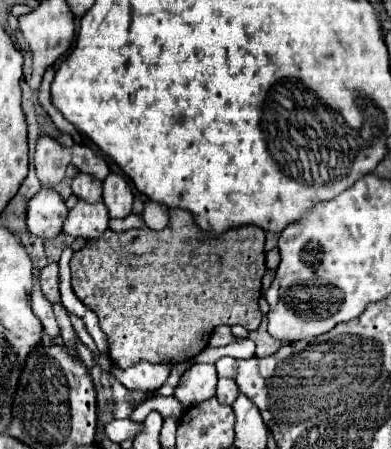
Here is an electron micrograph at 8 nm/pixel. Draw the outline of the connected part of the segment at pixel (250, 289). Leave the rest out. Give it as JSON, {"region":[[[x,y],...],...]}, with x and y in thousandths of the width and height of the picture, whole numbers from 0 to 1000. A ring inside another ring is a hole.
{"region":[[[437,468],[432,472],[432,499],[427,508],[396,517],[396,512],[381,512],[381,508],[340,508],[340,512],[325,512],[315,521],[294,521],[284,512],[263,517],[258,530],[243,530],[243,535],[228,535],[202,561],[187,566],[182,575],[182,637],[187,637],[187,650],[192,659],[228,686],[248,699],[248,713],[253,713],[253,726],[258,735],[269,739],[274,748],[274,762],[279,762],[279,797],[304,815],[304,820],[335,820],[355,806],[437,806],[437,811],[453,811],[453,806],[473,806],[473,802],[488,802],[499,797],[514,780],[529,775],[529,762],[540,753],[540,739],[550,726],[565,726],[565,722],[581,722],[581,726],[601,726],[601,722],[616,722],[627,726],[637,739],[657,735],[662,722],[668,722],[668,690],[662,690],[662,659],[668,659],[668,619],[678,610],[678,517],[657,503],[616,503],[616,508],[601,508],[601,512],[586,512],[575,517],[570,526],[555,526],[555,530],[524,530],[504,499],[494,494],[494,481],[478,472],[478,468]],[[325,566],[340,566],[340,579],[315,579]]]}

